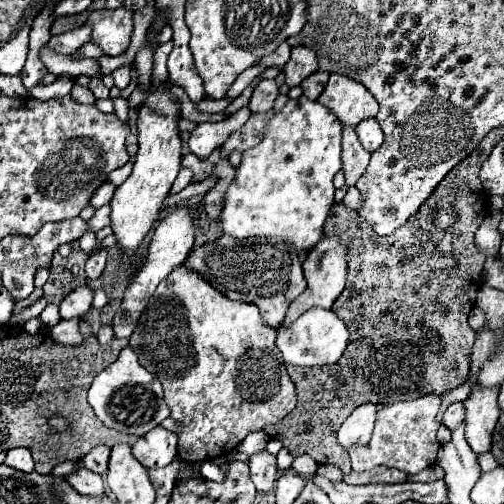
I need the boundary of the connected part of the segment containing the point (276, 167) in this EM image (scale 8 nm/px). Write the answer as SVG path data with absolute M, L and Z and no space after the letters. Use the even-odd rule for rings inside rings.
M307 97L289 99L287 105L273 115L273 119L265 127L263 139L243 151L241 163L235 169L235 179L227 187L223 195L223 209L215 221L223 235L231 235L239 241L247 241L251 237L281 237L289 245L293 245L299 253L311 251L323 235L323 225L333 205L333 175L341 169L341 123L325 105L319 101L311 101Z

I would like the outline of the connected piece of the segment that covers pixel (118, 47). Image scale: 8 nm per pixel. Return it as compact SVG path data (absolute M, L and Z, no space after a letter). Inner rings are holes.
M103 9L91 11L83 27L91 29L91 43L99 45L107 55L121 55L127 51L133 35L133 11L121 9Z

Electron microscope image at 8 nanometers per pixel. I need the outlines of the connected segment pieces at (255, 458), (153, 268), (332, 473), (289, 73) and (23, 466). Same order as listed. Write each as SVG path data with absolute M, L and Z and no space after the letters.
M265 449L249 457L249 473L251 481L259 491L271 491L277 479L277 465L275 455L267 453Z
M175 209L169 217L165 217L159 227L153 233L153 239L149 243L149 253L147 253L147 261L143 263L143 267L139 269L139 273L129 281L123 299L121 299L121 309L115 313L113 317L113 329L115 335L119 339L131 339L131 333L135 331L135 325L143 313L143 309L147 307L153 291L157 289L159 281L163 281L177 265L181 265L187 259L187 253L193 245L193 235L195 235L195 225L191 221L189 211L183 209Z
M321 465L317 469L317 473L331 479L331 481L343 481L343 471L339 471L335 465Z
M293 47L291 49L291 59L285 65L285 83L289 87L301 85L303 79L307 79L311 73L317 71L317 57L309 47Z
M25 447L11 449L11 451L7 453L7 457L5 457L5 465L13 467L13 469L17 469L17 471L25 471L25 473L33 471L33 467L35 467L35 463L33 463L33 459L31 459L31 451L25 449Z

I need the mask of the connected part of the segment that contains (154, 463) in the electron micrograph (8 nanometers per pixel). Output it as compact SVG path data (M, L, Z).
M155 427L133 445L133 455L147 469L165 467L177 455L177 435L163 427Z

